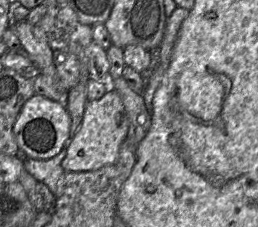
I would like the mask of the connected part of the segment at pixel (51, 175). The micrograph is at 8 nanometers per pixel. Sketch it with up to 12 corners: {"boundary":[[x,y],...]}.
{"boundary":[[64,147],[48,159],[28,158],[19,150],[25,170],[57,193],[65,175]]}

